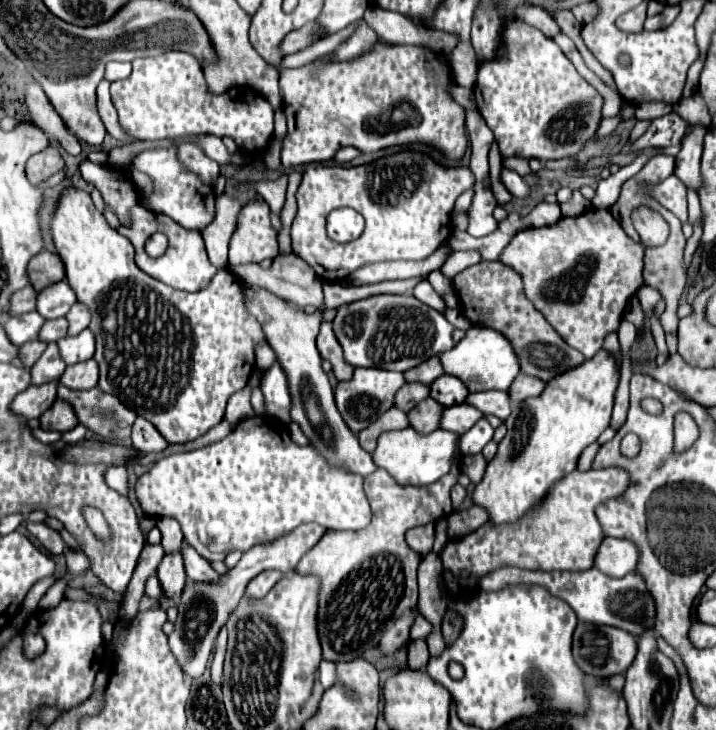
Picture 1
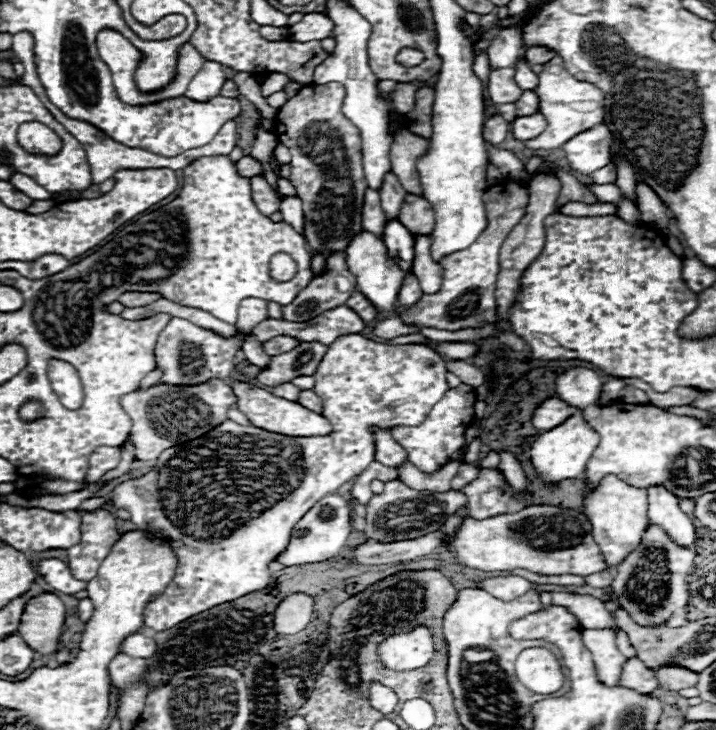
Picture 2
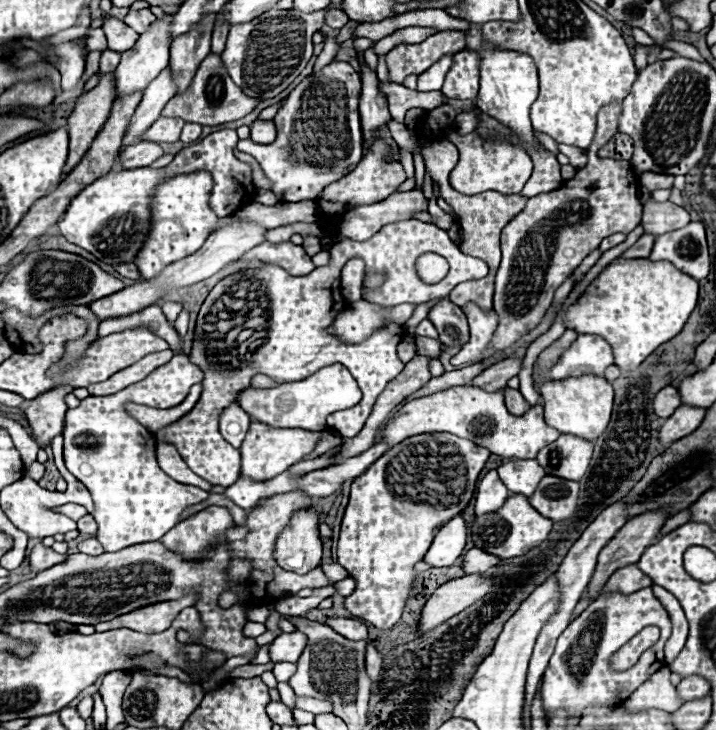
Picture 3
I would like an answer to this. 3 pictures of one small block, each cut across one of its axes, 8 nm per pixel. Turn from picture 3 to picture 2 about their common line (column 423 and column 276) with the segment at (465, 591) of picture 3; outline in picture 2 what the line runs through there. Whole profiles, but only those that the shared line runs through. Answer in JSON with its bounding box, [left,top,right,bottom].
[274,594,314,634]

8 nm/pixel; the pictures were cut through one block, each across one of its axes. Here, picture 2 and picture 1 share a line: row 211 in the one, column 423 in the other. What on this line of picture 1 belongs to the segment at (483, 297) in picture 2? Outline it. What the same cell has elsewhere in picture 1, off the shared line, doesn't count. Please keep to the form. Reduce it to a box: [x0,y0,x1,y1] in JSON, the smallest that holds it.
[296,468,458,662]

